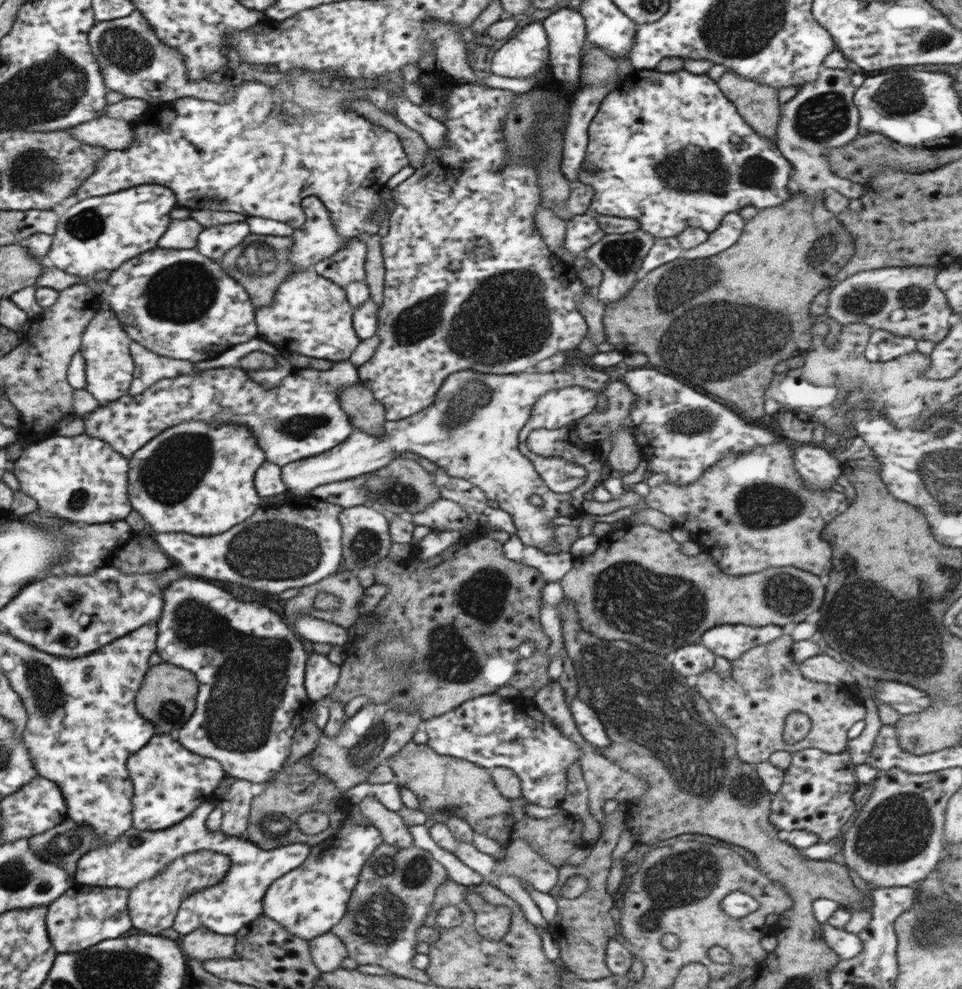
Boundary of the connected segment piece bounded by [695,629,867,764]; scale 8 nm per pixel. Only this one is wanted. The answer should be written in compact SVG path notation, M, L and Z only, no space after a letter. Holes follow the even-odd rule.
M787 629L776 638L776 641L756 646L736 658L736 661L732 661L732 673L726 679L714 667L698 675L695 689L698 689L700 695L708 701L708 706L718 723L722 722L732 730L732 736L736 737L736 756L744 762L754 764L768 761L770 755L779 750L796 752L804 749L820 749L830 754L844 752L848 748L848 730L856 722L866 719L865 708L826 708L824 702L852 702L852 700L846 696L846 690L840 690L836 685L804 679L800 663L794 661L791 656L795 642L790 630ZM793 713L806 714L811 721L811 729L799 743L788 745L784 741L783 730L788 716Z

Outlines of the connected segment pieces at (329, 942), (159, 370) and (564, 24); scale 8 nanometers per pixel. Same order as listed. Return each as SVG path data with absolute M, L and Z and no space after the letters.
M328 931L309 940L312 961L320 972L332 972L347 957L347 950L340 937Z
M136 341L131 344L131 357L135 361L134 381L130 390L132 395L142 394L158 381L185 375L200 377L204 372L196 368L193 362L160 356Z
M562 8L543 21L549 40L552 75L568 88L580 88L580 62L585 40L585 20L580 12Z

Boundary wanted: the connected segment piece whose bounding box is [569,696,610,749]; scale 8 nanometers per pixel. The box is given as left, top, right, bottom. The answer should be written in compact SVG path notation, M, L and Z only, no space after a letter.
M575 697L570 704L570 713L580 734L592 745L598 746L598 749L610 745L610 738L596 715L593 708L588 706L587 702L582 701L580 697Z

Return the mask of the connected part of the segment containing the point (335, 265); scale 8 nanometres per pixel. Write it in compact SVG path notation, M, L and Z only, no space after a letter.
M365 236L355 238L352 243L342 246L336 254L317 262L312 268L334 284L345 287L352 282L365 282L366 269L364 264L368 254Z

